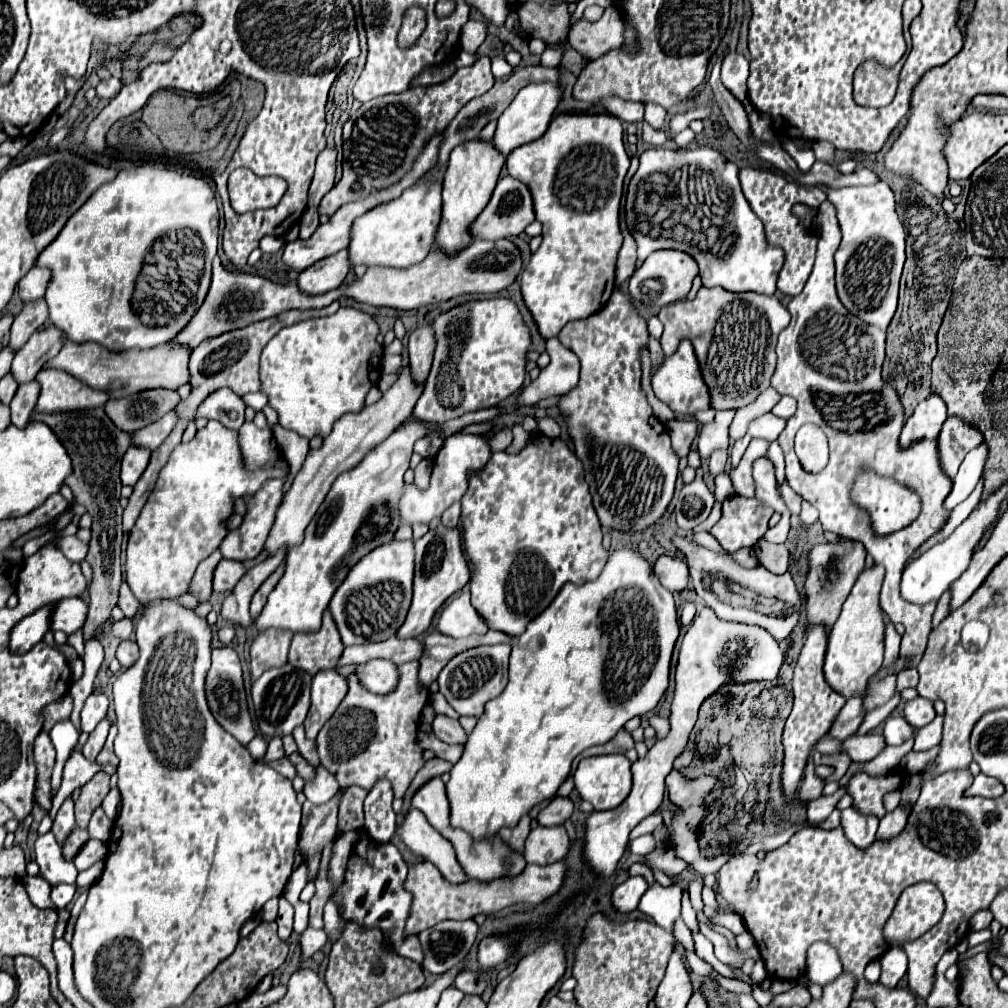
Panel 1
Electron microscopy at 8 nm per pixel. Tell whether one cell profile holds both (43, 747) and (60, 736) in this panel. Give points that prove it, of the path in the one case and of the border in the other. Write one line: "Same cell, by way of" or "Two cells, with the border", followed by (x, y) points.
Two cells, with the border (49, 733), (51, 742), (53, 743), (53, 746), (56, 750), (56, 764), (54, 766), (51, 778), (51, 794), (53, 794), (54, 797)

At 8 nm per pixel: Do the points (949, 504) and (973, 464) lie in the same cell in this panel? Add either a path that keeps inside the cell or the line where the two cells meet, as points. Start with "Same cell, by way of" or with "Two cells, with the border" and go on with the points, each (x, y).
Same cell, by way of (962, 484)

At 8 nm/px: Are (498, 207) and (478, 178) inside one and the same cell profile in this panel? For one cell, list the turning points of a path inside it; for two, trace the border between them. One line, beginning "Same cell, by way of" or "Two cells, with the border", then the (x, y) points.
Two cells, with the border (475, 239), (475, 235), (471, 232), (471, 226), (490, 202), (498, 179), (500, 179)

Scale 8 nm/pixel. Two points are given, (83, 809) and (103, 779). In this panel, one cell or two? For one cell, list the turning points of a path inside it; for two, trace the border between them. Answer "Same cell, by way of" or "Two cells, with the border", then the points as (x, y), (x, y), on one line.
Same cell, by way of (90, 793)

